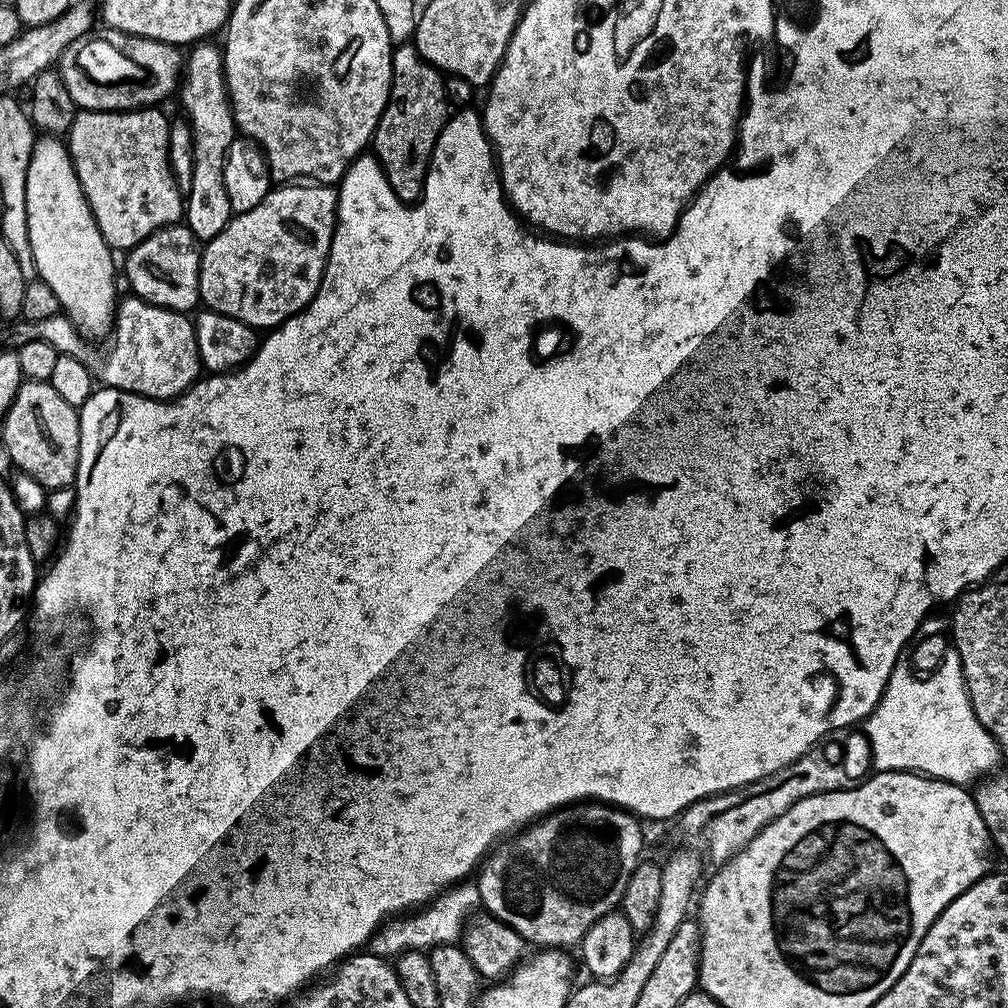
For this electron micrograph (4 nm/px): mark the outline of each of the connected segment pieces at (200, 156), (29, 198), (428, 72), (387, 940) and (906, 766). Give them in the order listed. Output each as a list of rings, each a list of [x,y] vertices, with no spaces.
[[[200,42],[187,53],[179,96],[194,138],[194,178],[186,193],[186,223],[197,240],[207,242],[222,234],[234,215],[223,181],[223,167],[227,148],[238,136],[238,129],[232,117],[232,103],[228,101],[228,84],[224,81],[224,57],[217,45],[215,48],[212,42]]]
[[[41,135],[33,146],[26,172],[26,219],[36,275],[54,290],[63,315],[85,341],[107,337],[113,331],[118,307],[114,288],[118,264],[112,261],[113,249],[102,238],[98,222],[94,222],[67,143],[59,136]]]
[[[397,43],[393,47],[392,85],[386,106],[376,123],[370,148],[399,200],[415,202],[423,197],[432,152],[436,149],[440,131],[450,118],[444,81],[442,73],[434,65],[426,63],[422,54],[418,54],[415,43]]]
[[[461,881],[439,894],[425,908],[385,921],[368,941],[367,953],[388,960],[403,952],[426,952],[438,945],[457,943],[463,935],[467,920],[479,911],[481,906],[481,892],[475,881]]]
[[[949,650],[938,668],[928,675],[917,674],[911,663],[896,664],[882,690],[882,698],[863,721],[862,731],[872,747],[872,767],[876,772],[919,772],[921,776],[968,786],[1001,767],[1000,745],[974,714],[960,655],[954,650]]]

